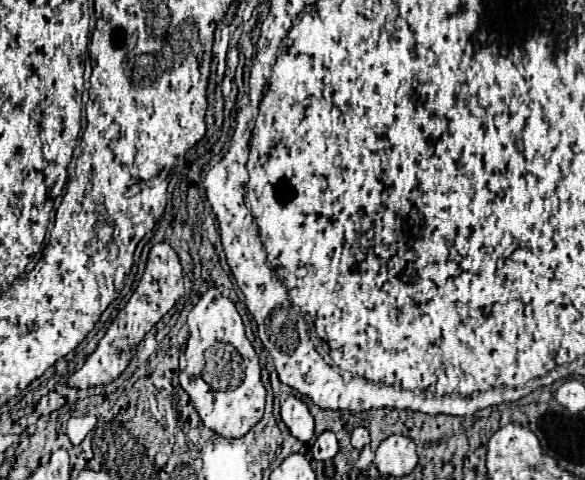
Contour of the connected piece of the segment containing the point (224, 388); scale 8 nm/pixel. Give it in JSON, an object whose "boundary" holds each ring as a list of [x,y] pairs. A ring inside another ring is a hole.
{"boundary":[[[217,289],[203,293],[187,317],[189,339],[181,353],[179,383],[189,393],[205,427],[225,439],[243,437],[265,409],[265,387],[261,383],[259,357],[245,337],[245,327],[235,303]]]}

